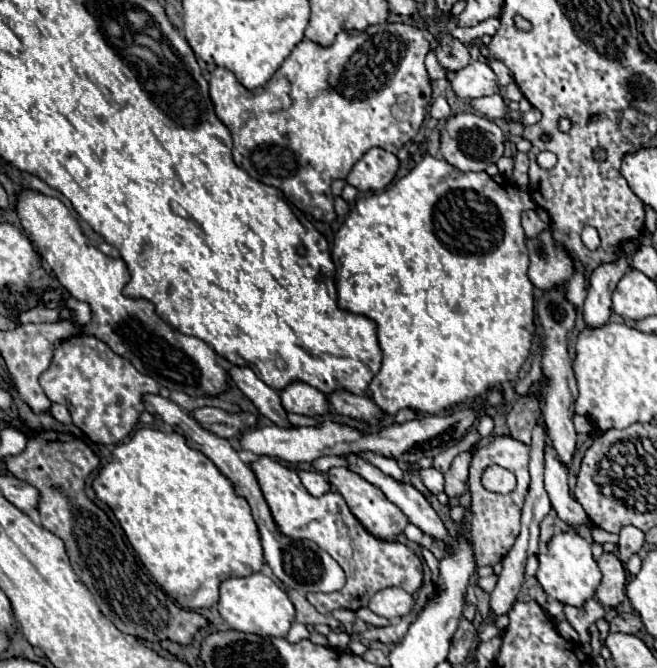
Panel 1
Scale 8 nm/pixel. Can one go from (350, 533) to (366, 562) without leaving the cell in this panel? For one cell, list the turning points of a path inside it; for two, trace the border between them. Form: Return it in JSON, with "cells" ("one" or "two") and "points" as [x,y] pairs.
{"cells":"one","points":[[364,546]]}

